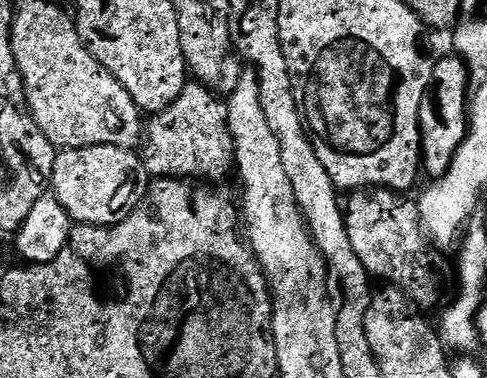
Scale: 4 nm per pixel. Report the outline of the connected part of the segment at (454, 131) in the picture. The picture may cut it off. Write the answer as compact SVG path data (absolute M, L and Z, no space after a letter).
M449 55L450 57L444 57L439 62L438 60L433 64L432 67L432 83L430 86L430 99L424 100L422 107L420 108L420 156L422 158L422 169L425 174L429 173L429 178L435 179L437 177L444 177L446 171L450 167L450 163L454 159L454 155L458 151L458 147L461 143L468 138L468 119L470 116L470 86L469 86L469 75L467 67L464 65L464 60L457 55Z

